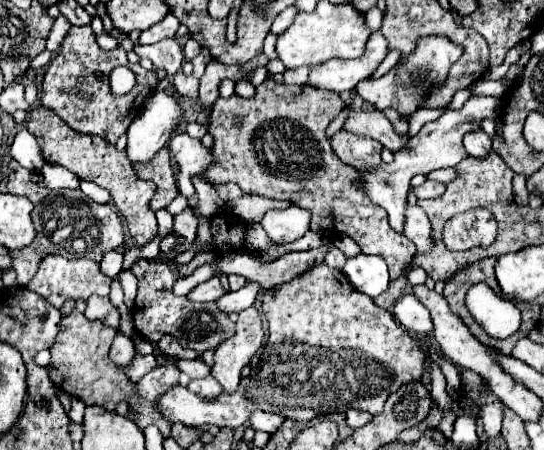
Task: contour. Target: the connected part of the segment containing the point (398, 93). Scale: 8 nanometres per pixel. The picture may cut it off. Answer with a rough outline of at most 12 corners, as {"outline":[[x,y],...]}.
{"outline":[[424,36],[388,74],[356,84],[376,110],[410,118],[462,46]]}

